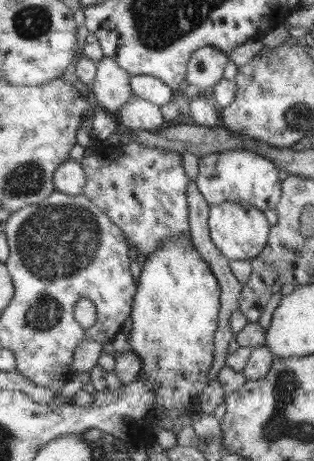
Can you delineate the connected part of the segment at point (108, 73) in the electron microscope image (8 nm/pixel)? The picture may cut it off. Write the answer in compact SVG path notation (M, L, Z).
M104 56L96 62L93 84L95 100L109 113L116 115L120 108L134 98L130 87L130 75L117 62Z

